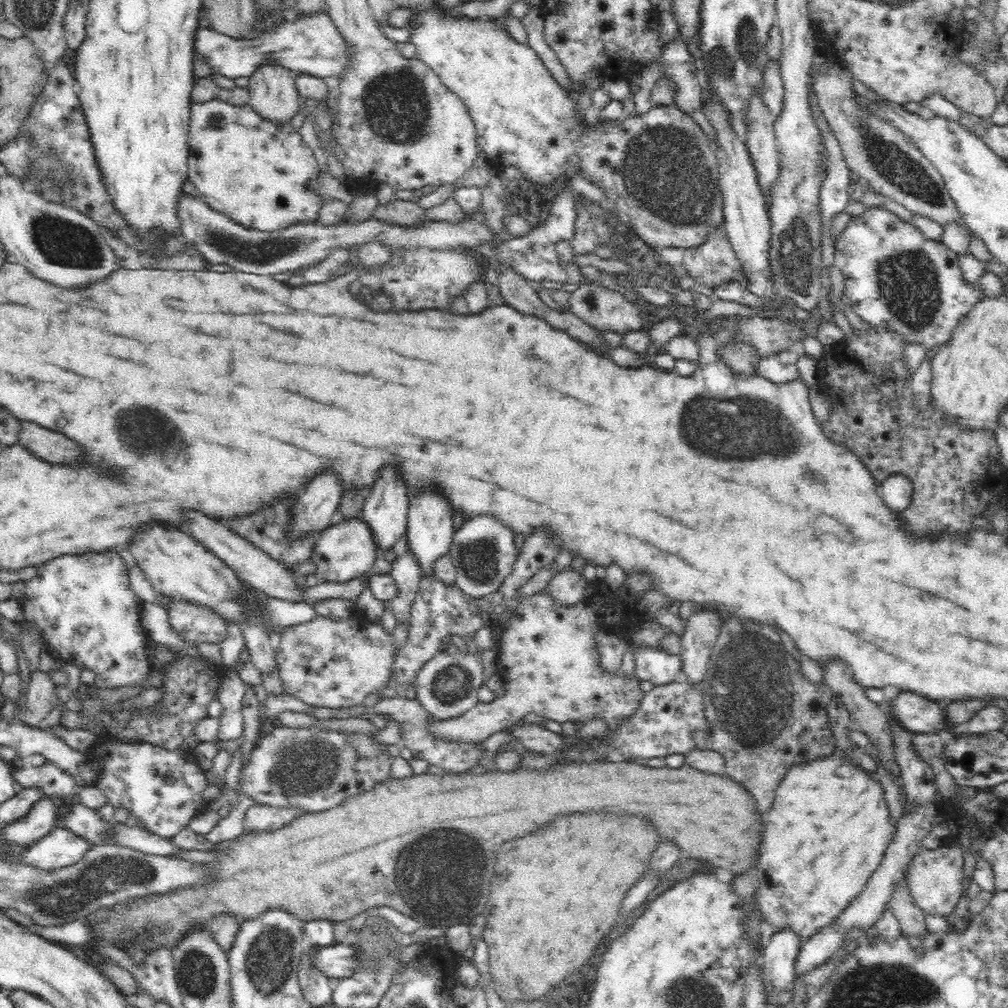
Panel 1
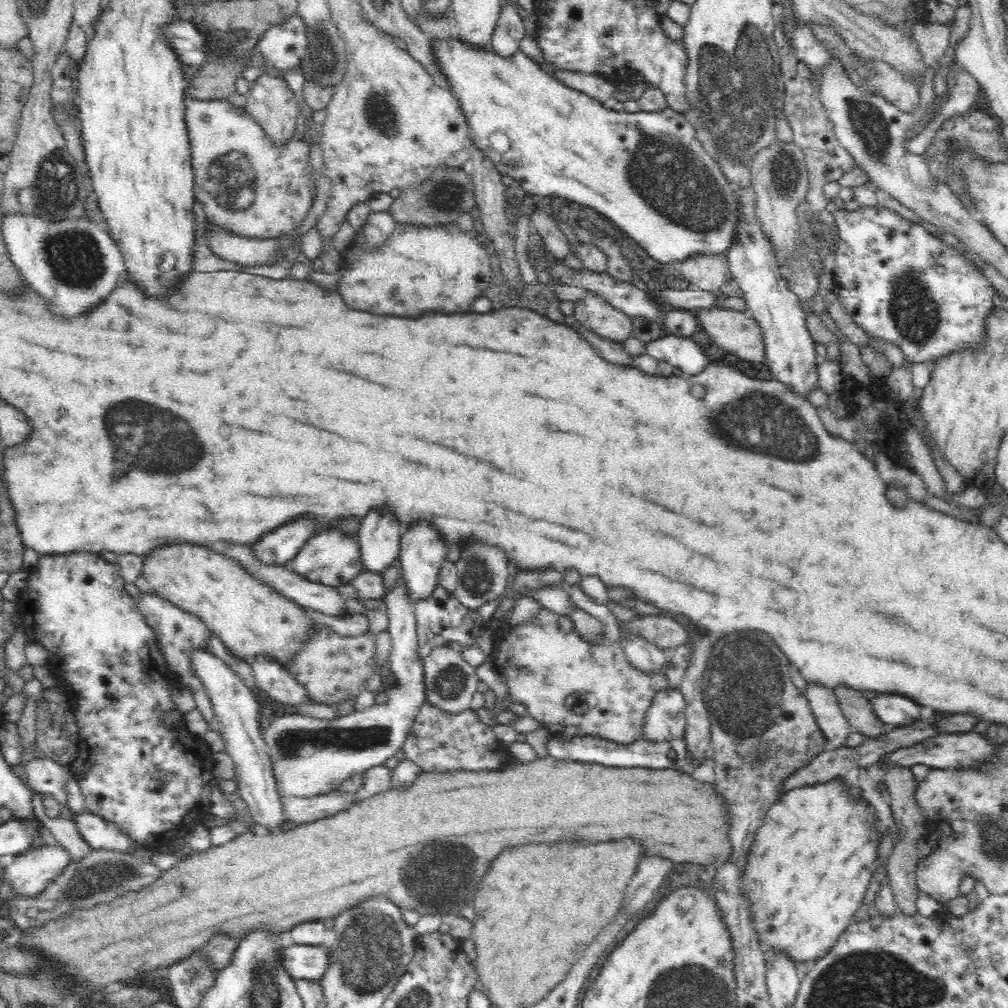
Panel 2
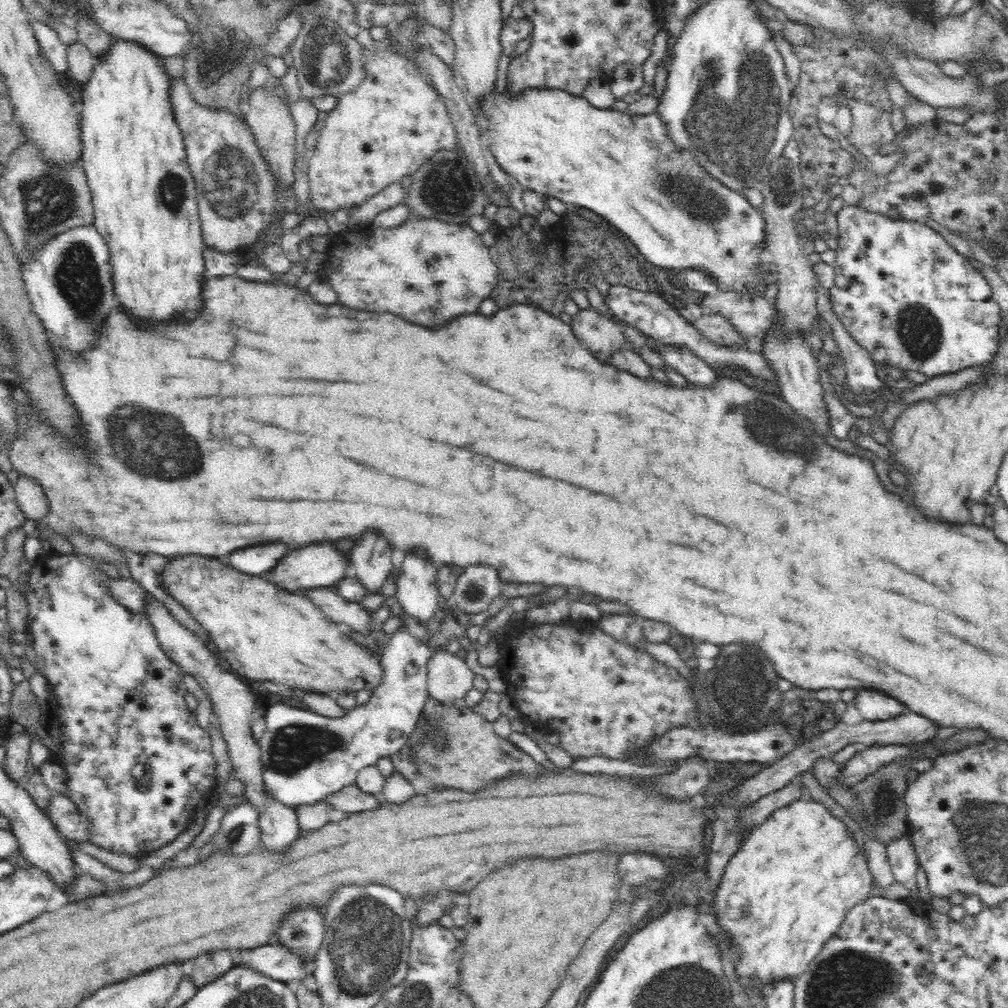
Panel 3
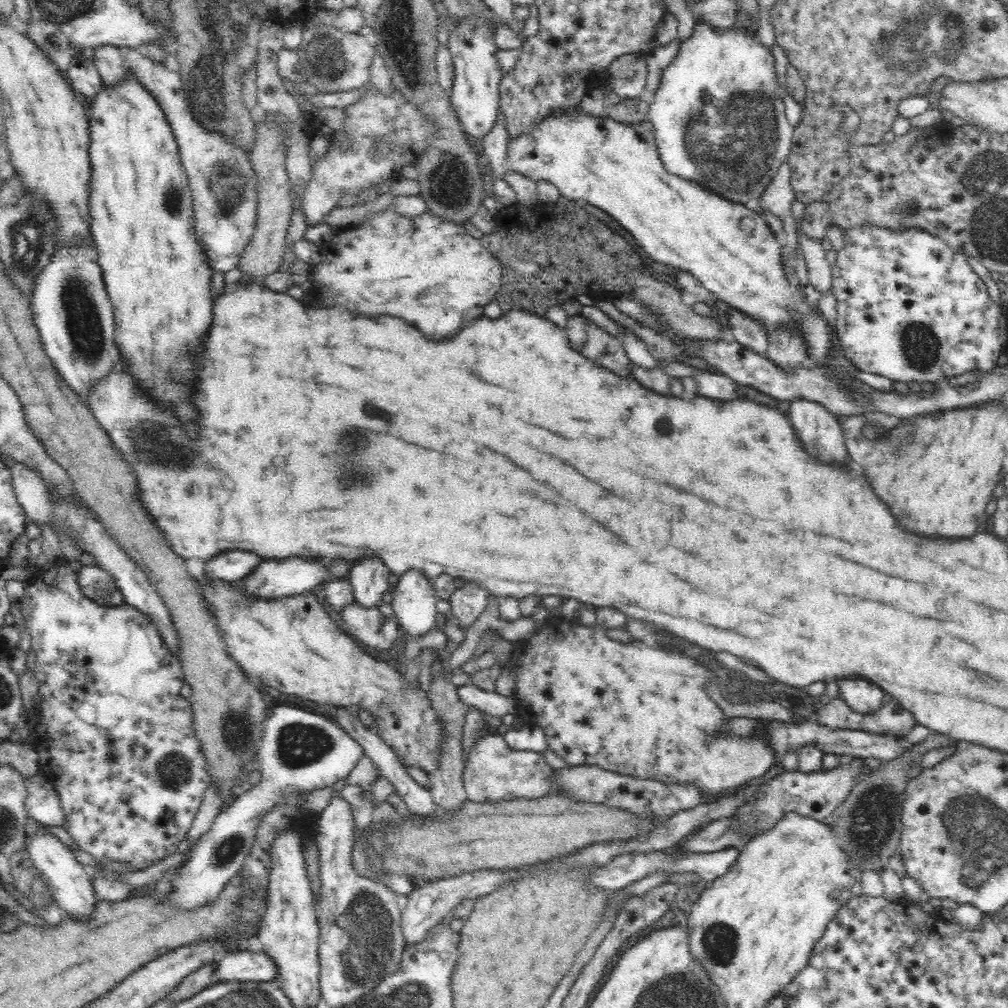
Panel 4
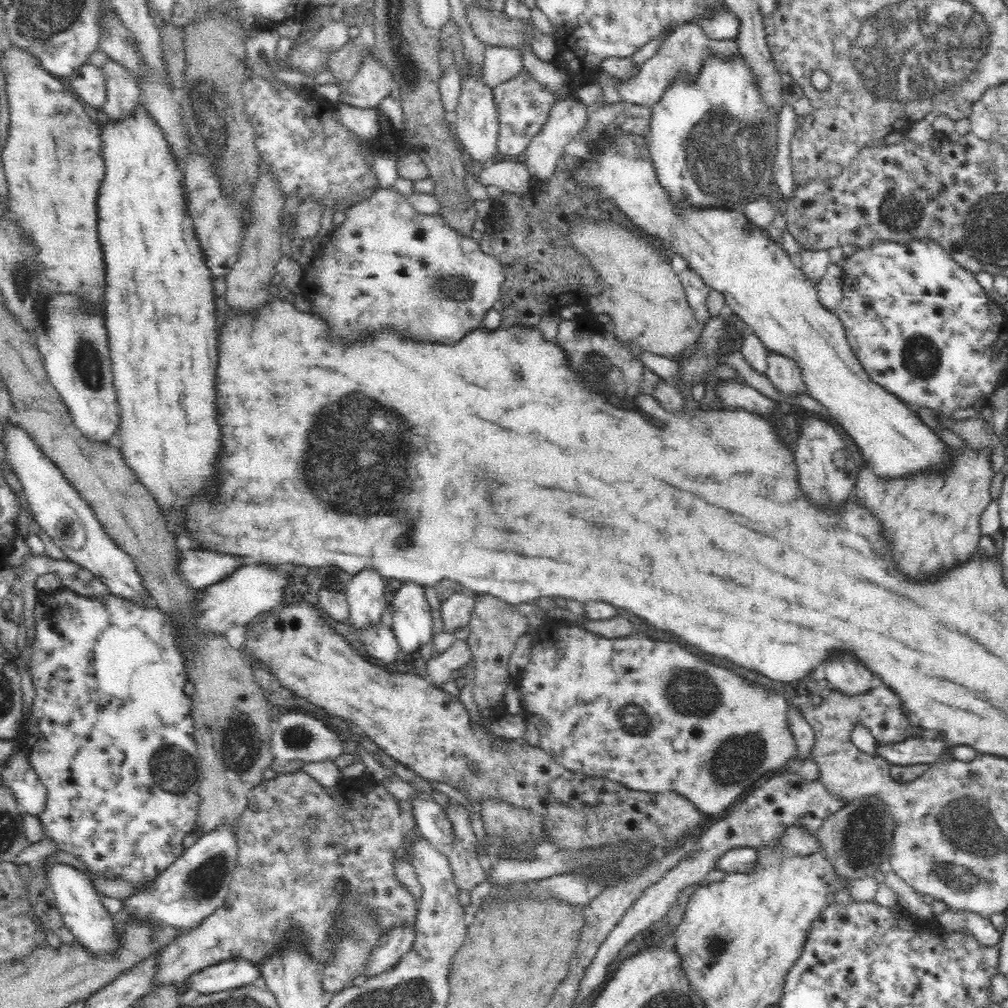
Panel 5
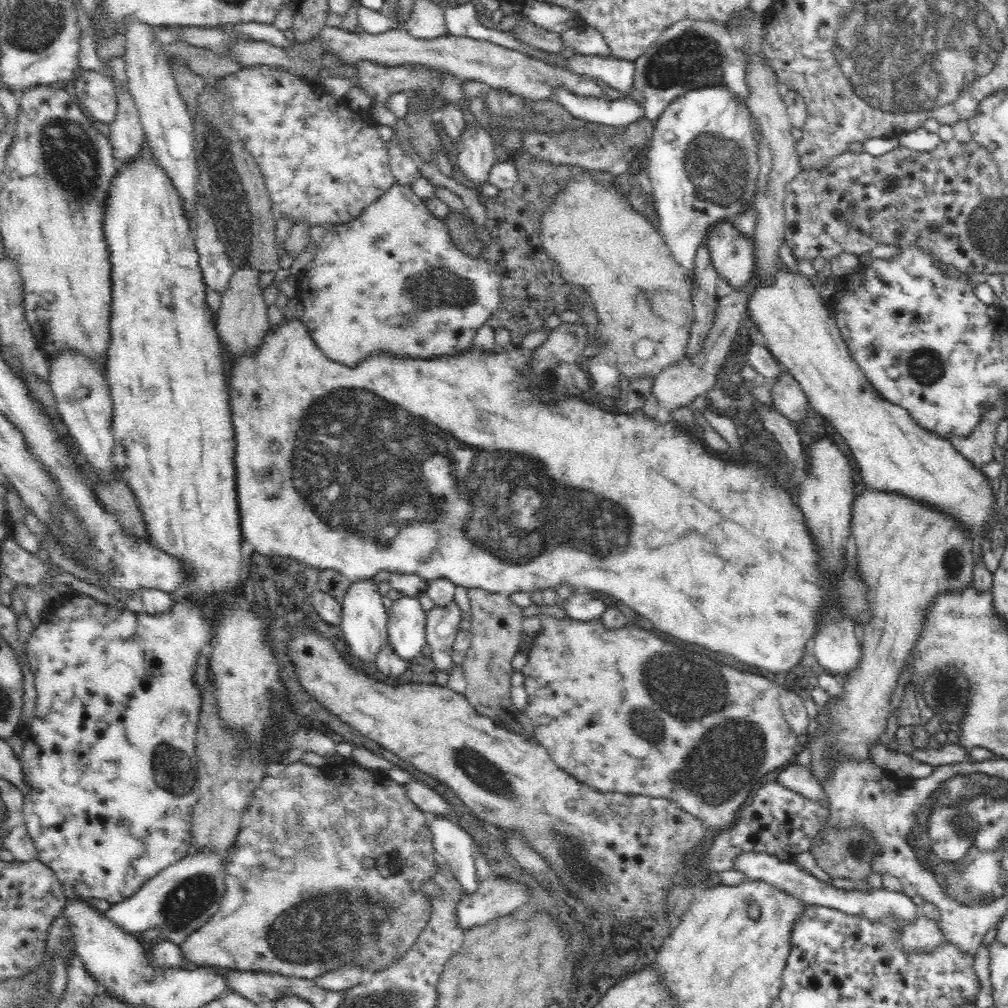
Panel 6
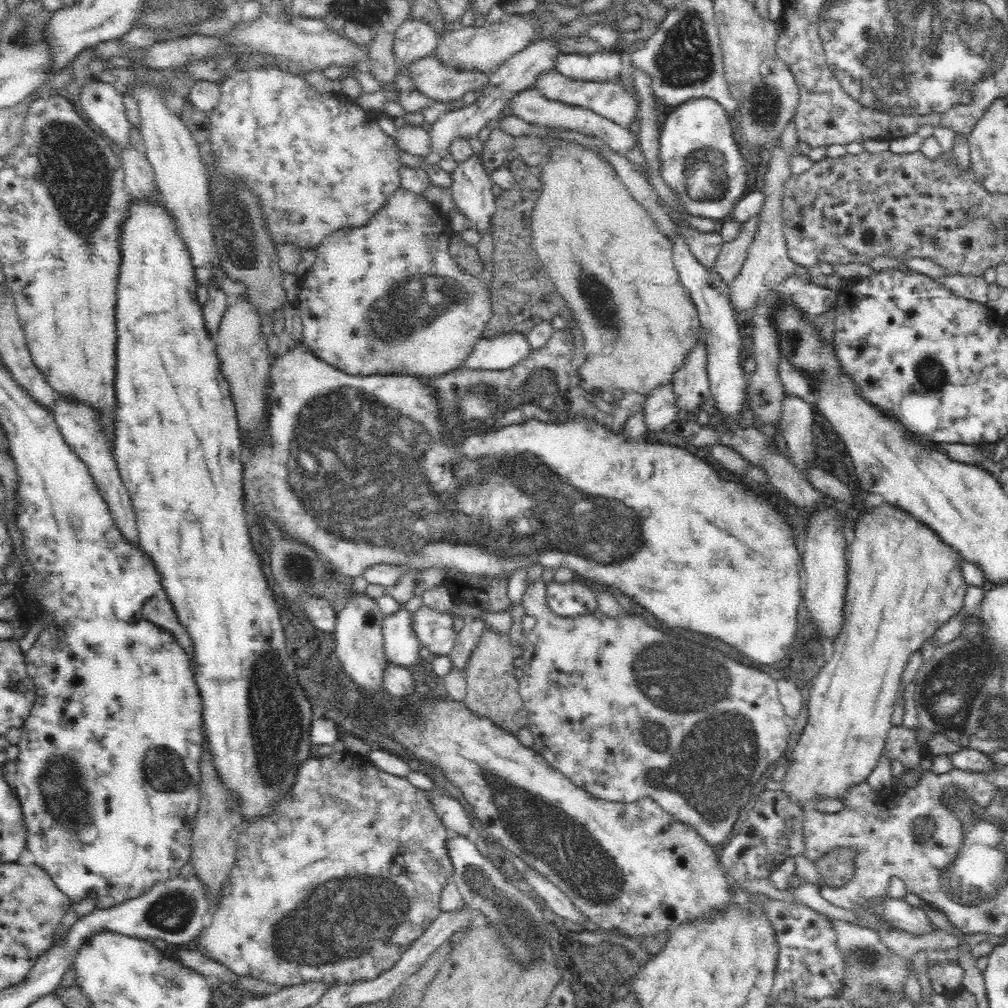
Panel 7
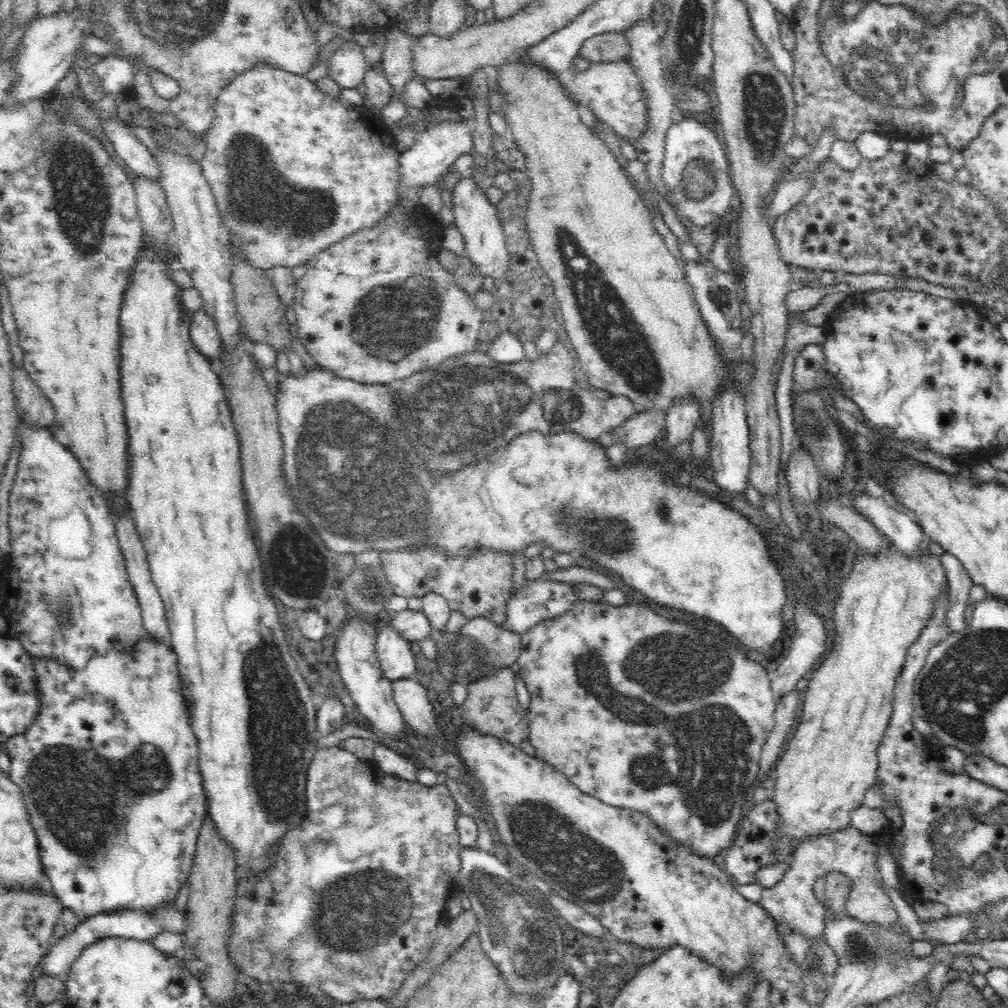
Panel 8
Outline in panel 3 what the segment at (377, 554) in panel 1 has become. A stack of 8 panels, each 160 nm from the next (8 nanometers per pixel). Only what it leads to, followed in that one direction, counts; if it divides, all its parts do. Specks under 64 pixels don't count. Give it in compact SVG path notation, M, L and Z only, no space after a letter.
M314 542L298 550L292 550L273 572L283 589L295 593L299 589L339 585L346 576L346 570L352 566L351 558L348 558L342 550L338 550L332 542Z

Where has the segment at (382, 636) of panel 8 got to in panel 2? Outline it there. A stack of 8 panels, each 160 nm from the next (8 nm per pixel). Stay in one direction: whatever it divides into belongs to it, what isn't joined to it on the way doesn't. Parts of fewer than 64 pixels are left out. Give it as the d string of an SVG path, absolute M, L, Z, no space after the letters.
M420 518L412 524L402 522L402 537L399 547L399 560L402 563L406 583L412 589L414 600L429 596L437 586L437 578L442 564L447 560L448 546L444 534L428 520Z

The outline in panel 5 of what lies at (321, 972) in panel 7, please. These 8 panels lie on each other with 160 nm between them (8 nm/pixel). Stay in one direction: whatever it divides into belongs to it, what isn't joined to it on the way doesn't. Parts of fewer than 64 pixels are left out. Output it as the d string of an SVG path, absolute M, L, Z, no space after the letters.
M302 770L277 774L253 788L249 804L236 823L239 828L239 859L224 904L207 916L196 930L191 929L188 934L184 932L157 952L150 990L187 982L197 971L228 958L249 958L259 964L262 956L272 950L274 942L290 920L303 924L303 930L309 936L311 952L323 964L328 956L328 934L332 930L330 922L332 906L336 902L334 892L338 888L338 876L349 880L351 888L380 913L381 920L388 928L400 922L414 922L414 916L417 916L414 907L416 900L398 881L392 863L395 856L402 858L404 864L407 863L400 844L412 836L416 829L411 805L407 800L396 798L384 790L374 777L359 777L347 784L344 792L346 804L340 808L340 804L332 802L334 812L330 812L326 789Z

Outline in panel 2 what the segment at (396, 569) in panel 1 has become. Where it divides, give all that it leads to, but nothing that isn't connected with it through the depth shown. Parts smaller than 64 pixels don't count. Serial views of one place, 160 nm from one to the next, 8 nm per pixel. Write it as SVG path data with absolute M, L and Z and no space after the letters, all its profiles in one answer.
M403 572L398 574L392 590L386 592L383 604L388 617L387 630L391 634L389 659L395 676L395 684L387 691L388 702L384 705L374 703L369 708L331 721L286 713L263 731L273 756L273 773L283 783L286 795L311 797L326 792L352 772L365 772L373 766L384 765L408 741L406 730L424 700L424 675L423 664L416 655L415 600Z

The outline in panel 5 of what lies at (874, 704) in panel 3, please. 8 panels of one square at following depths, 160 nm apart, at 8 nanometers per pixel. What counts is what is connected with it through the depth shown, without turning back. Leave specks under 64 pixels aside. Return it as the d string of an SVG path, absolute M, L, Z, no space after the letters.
M852 656L832 658L826 666L827 686L848 697L867 695L872 688L872 672Z

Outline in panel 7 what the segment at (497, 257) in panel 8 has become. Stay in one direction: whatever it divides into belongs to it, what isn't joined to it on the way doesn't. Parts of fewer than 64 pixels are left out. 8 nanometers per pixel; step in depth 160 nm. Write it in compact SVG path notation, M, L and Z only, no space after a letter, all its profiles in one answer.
M468 154L451 174L452 195L456 206L481 234L490 232L490 216L495 210L491 173L480 154Z

